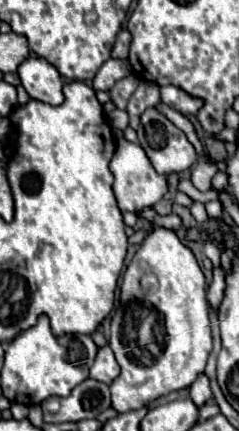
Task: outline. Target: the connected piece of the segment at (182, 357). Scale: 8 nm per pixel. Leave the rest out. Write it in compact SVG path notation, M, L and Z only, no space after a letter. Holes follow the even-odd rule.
M152 227L128 263L122 281L120 307L112 315L108 345L112 347L122 369L122 373L110 383L112 407L120 413L126 413L150 405L172 391L188 389L196 377L204 373L208 355L212 351L212 335L204 273L194 253L180 241L176 231L166 227ZM132 301L148 301L164 315L166 335L160 343L162 351L140 351L132 333L134 329L124 329L124 319L128 317L126 309Z

